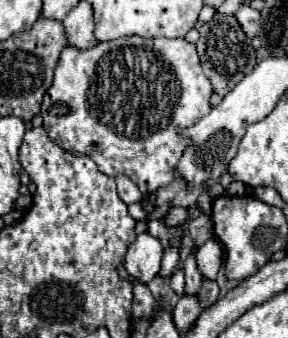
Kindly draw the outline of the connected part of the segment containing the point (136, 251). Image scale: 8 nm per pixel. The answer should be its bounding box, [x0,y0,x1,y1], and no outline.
[123,233,163,285]

